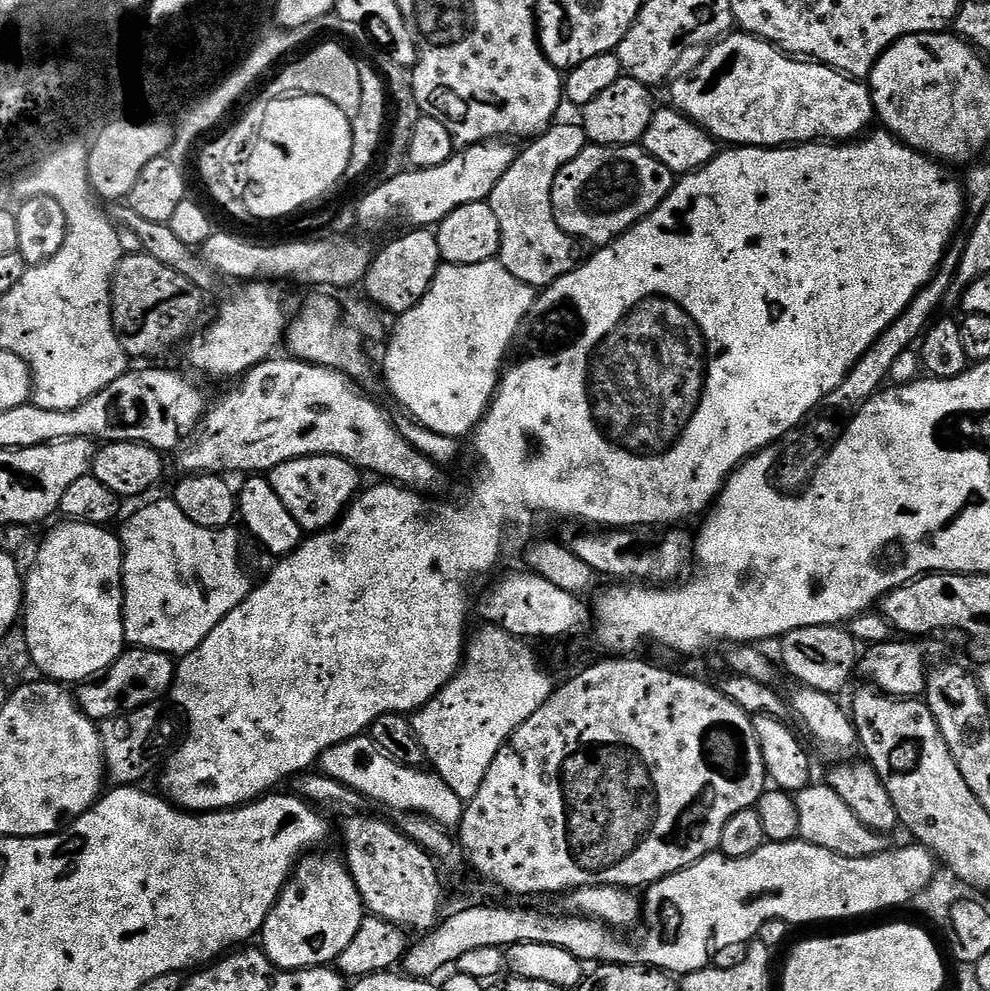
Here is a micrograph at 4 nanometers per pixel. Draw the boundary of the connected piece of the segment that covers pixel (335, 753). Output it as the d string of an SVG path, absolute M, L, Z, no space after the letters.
M371 735L356 736L352 740L342 742L338 746L330 746L330 750L326 750L320 756L318 761L319 771L324 775L334 778L338 782L342 782L346 786L350 786L354 790L358 790L358 794L364 796L365 801L381 804L384 808L389 808L395 814L419 814L428 816L434 822L438 822L442 827L449 830L455 829L460 823L460 819L464 816L466 802L458 797L454 790L438 776L436 772L427 770L423 767L411 768L402 762L394 762L394 758L390 758L385 752L380 751L380 747L374 743Z

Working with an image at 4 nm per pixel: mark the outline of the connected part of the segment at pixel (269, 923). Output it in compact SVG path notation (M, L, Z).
M316 850L296 861L288 883L281 890L262 929L262 950L270 958L270 962L274 962L274 966L322 968L331 965L342 954L342 950L350 946L354 934L358 934L358 926L362 926L366 909L358 894L358 886L354 886L354 878L348 873L347 863L339 855L336 856L323 856L320 850Z

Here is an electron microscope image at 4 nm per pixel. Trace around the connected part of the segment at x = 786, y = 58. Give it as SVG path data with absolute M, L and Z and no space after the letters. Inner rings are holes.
M739 30L717 40L704 54L704 61L693 72L677 75L671 81L671 103L676 111L689 116L721 145L782 148L813 142L851 142L863 137L873 127L874 109L869 85L845 76L836 68L793 58L770 42Z

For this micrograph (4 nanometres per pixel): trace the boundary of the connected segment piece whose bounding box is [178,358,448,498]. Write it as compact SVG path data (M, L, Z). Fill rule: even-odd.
M269 358L262 361L258 366L254 366L249 372L245 372L240 384L233 390L232 394L225 398L220 405L213 407L211 411L205 415L198 431L193 435L192 439L187 441L179 449L181 473L184 474L229 474L228 472L244 472L243 474L267 474L273 468L282 466L282 462L290 462L294 458L302 458L303 456L337 456L338 458L346 458L346 462L350 462L355 468L363 470L365 473L373 472L376 478L383 478L388 482L395 482L403 487L412 489L413 492L427 494L429 497L436 498L448 488L448 476L441 465L434 463L430 458L426 458L426 454L422 454L422 450L418 450L414 446L410 446L410 442L406 442L406 438L400 433L397 421L391 420L370 397L364 392L359 392L357 385L349 380L346 374L342 374L333 368L326 366L318 366L317 364L307 364L305 360L295 358L287 358L288 360L276 360L277 358Z

